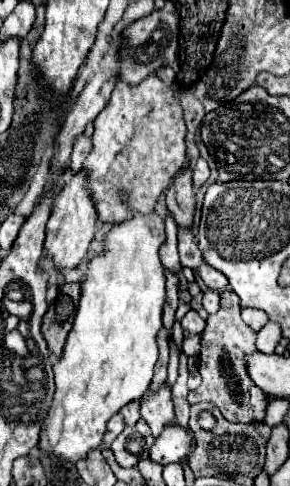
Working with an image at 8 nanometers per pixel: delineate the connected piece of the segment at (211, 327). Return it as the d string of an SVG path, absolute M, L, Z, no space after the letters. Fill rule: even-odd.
M222 291L220 297L222 297L220 309L218 313L208 317L206 329L204 329L202 351L200 351L202 385L198 387L198 391L192 391L188 395L188 401L190 403L208 401L220 409L224 419L234 421L234 423L264 421L264 409L268 405L266 395L252 383L244 367L244 357L256 349L254 345L256 333L248 325L244 325L240 317L238 295L234 295L234 291ZM228 371L230 371L230 377L228 377Z

